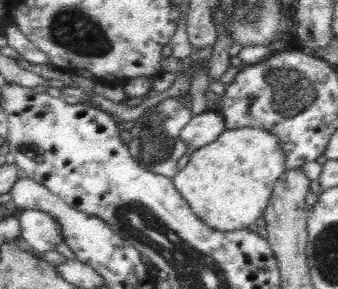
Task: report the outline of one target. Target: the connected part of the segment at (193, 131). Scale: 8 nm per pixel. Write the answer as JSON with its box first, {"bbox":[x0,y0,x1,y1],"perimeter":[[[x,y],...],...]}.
{"bbox":[179,107,224,149],"perimeter":[[[212,107],[200,115],[194,115],[179,133],[179,138],[192,149],[211,144],[224,130],[224,117]]]}

